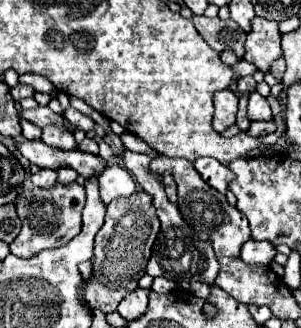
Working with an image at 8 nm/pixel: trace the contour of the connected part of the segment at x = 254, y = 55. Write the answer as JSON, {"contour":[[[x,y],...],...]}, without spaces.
{"contour":[[[253,18],[253,30],[247,34],[245,60],[255,64],[259,70],[267,72],[271,62],[281,56],[281,36],[279,24],[273,20]]]}

